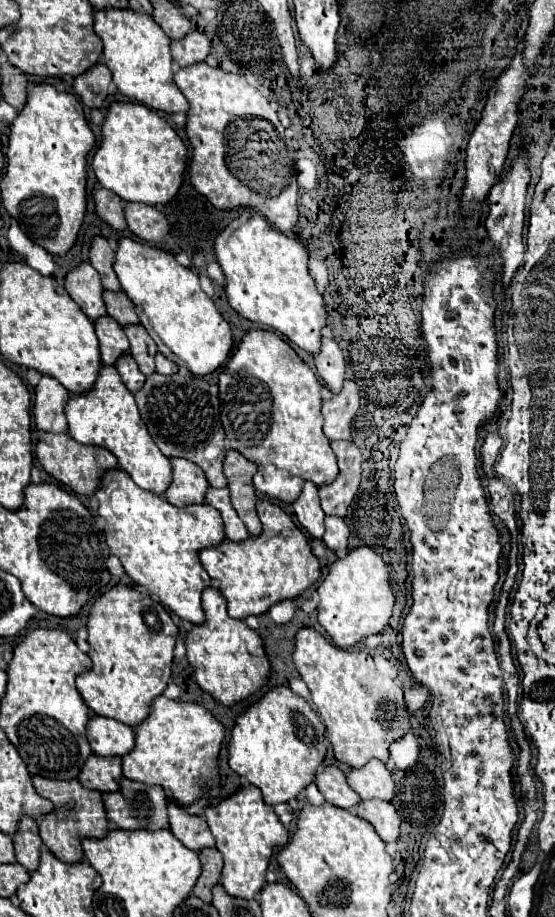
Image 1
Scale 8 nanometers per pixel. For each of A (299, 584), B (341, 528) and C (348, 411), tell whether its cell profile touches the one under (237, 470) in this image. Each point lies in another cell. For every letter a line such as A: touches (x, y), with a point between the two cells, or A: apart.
A: touches (258, 519)
B: apart
C: apart

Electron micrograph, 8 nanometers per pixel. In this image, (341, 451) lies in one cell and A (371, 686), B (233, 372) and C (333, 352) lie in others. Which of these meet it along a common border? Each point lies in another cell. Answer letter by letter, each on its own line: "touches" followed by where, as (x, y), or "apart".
A: apart
B: touches (336, 463)
C: apart

